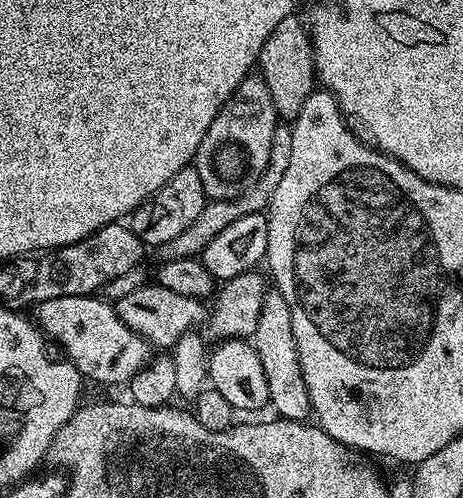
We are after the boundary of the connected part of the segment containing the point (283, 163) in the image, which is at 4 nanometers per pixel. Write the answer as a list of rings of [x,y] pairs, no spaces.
[[[284,122],[277,123],[265,172],[240,196],[230,197],[228,200],[209,199],[208,203],[202,206],[201,212],[198,213],[198,219],[189,228],[182,230],[182,234],[178,234],[178,238],[173,238],[170,242],[159,245],[159,259],[165,261],[190,258],[191,256],[199,257],[206,250],[206,246],[210,246],[210,242],[214,242],[214,238],[218,238],[218,234],[222,234],[222,230],[226,230],[226,226],[238,222],[238,218],[246,218],[246,214],[264,212],[267,209],[270,198],[274,198],[274,190],[278,190],[282,177],[286,175],[286,169],[290,163],[291,141],[291,127]]]

